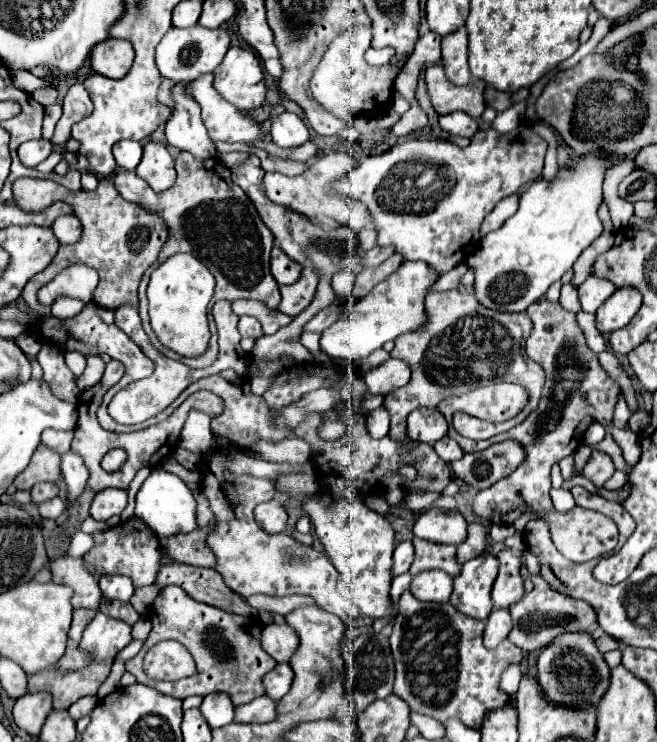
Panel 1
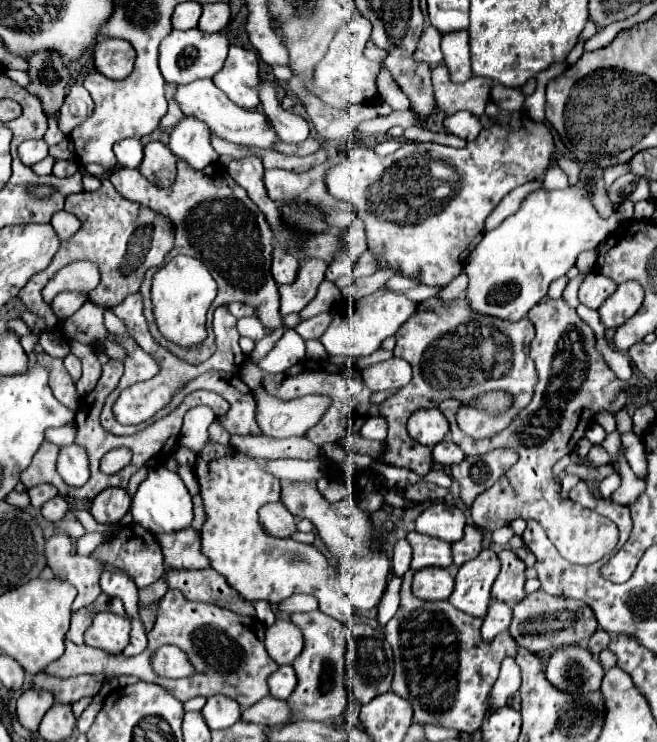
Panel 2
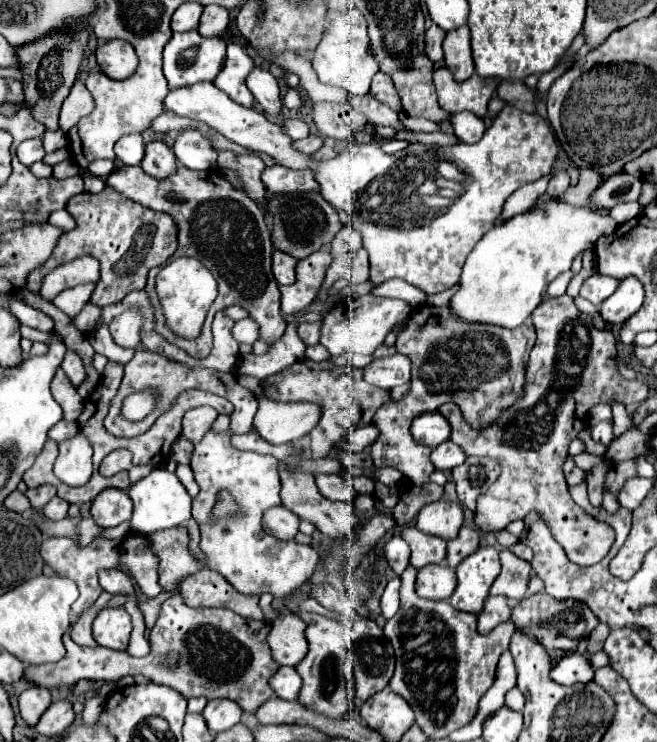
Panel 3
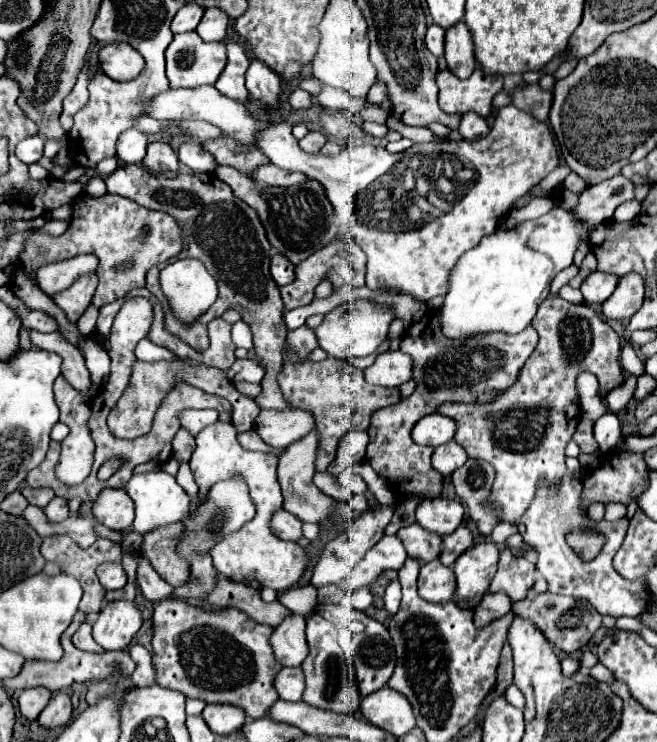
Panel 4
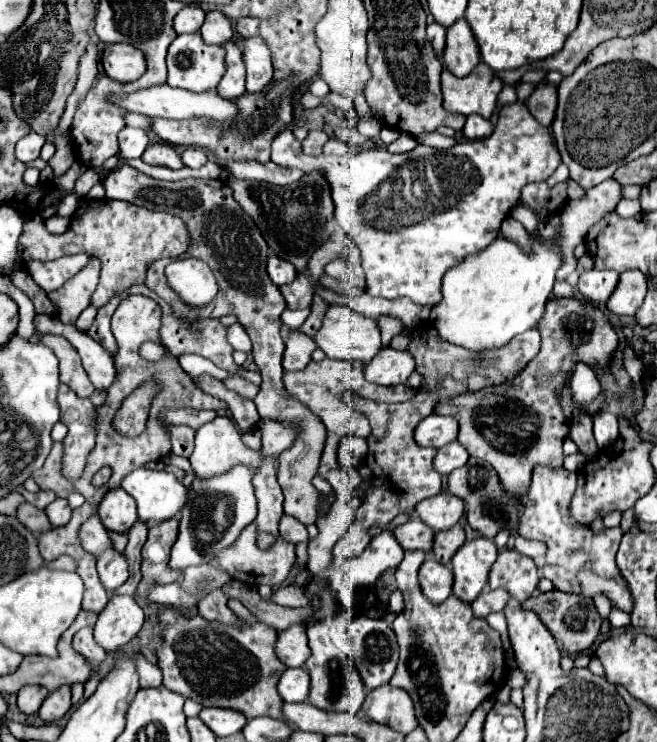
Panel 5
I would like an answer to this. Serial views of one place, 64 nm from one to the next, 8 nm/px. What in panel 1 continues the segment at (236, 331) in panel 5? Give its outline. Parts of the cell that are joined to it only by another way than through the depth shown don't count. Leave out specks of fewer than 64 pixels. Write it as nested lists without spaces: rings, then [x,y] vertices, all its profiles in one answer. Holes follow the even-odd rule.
[[[242,316],[240,322],[238,322],[238,330],[240,330],[242,336],[250,336],[254,340],[258,340],[264,334],[260,322],[256,318],[252,318],[252,316]]]

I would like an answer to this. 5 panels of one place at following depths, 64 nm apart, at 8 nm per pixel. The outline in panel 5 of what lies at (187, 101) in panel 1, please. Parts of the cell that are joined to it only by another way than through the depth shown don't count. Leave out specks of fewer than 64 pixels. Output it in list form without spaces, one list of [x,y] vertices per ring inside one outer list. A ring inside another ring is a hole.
[[[186,148],[182,154],[182,160],[190,168],[202,168],[206,164],[206,152],[202,148]]]

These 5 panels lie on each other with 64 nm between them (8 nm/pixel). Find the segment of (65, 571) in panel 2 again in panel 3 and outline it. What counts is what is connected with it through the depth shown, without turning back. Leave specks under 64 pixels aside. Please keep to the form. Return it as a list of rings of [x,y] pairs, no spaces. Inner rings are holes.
[[[48,538],[44,540],[40,554],[44,558],[46,564],[50,564],[56,574],[60,576],[68,576],[78,584],[80,590],[80,598],[74,602],[72,610],[76,614],[82,614],[86,610],[92,608],[92,604],[98,600],[98,596],[102,594],[102,586],[98,584],[98,570],[100,568],[114,568],[120,562],[120,540],[108,540],[108,538],[98,538],[88,546],[78,546],[76,542],[72,542],[70,538]]]

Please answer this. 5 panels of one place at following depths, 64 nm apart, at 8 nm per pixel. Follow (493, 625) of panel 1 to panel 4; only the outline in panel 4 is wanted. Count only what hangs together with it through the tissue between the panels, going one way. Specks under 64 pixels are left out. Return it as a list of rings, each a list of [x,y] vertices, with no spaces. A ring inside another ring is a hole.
[[[484,594],[484,598],[480,600],[480,604],[474,610],[474,618],[476,618],[476,626],[486,626],[490,624],[490,620],[500,618],[504,614],[508,614],[512,608],[512,602],[506,594]]]

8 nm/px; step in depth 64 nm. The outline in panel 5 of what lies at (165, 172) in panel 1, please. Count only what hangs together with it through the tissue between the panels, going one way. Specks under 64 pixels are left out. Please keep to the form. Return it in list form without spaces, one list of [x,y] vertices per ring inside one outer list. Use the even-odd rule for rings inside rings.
[[[156,142],[152,146],[146,148],[142,160],[146,164],[154,164],[154,166],[166,166],[166,168],[172,168],[172,170],[178,170],[182,168],[182,158],[180,154],[174,150],[174,146],[166,144],[166,142]]]

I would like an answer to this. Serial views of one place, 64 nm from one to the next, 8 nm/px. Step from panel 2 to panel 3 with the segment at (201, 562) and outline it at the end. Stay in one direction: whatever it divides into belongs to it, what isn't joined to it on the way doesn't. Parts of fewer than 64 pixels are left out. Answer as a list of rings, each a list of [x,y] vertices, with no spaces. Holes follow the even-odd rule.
[[[186,526],[172,530],[160,530],[148,536],[152,554],[158,554],[160,584],[166,592],[174,590],[184,578],[196,574],[202,566],[188,554],[188,532]]]

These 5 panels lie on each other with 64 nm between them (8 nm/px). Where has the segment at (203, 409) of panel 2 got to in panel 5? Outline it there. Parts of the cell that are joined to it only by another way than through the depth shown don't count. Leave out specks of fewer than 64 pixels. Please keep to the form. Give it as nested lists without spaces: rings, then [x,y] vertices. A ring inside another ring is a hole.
[[[176,408],[176,410],[164,410],[164,414],[160,414],[160,420],[166,424],[174,426],[184,424],[194,430],[198,430],[200,426],[204,426],[214,418],[216,418],[214,410],[196,410],[196,408]]]

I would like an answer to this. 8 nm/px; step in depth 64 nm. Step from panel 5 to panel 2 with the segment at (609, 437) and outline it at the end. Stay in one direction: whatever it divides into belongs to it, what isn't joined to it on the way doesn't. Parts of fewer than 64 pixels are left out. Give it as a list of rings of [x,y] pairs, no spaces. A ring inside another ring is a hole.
[[[592,424],[592,426],[586,430],[586,438],[588,438],[592,444],[600,444],[600,442],[606,438],[606,430],[604,430],[600,424]]]

